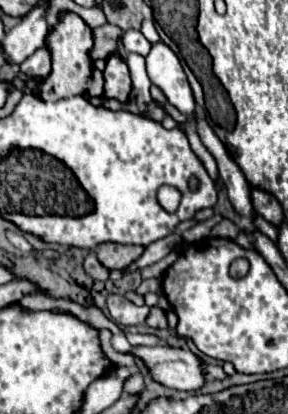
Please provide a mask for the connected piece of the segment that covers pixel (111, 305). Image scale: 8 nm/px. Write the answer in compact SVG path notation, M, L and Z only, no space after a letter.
M110 294L108 296L108 310L110 310L112 318L118 324L124 324L124 326L142 324L146 320L146 316L142 316L144 314L144 306L136 306L134 302L126 300L120 294Z

